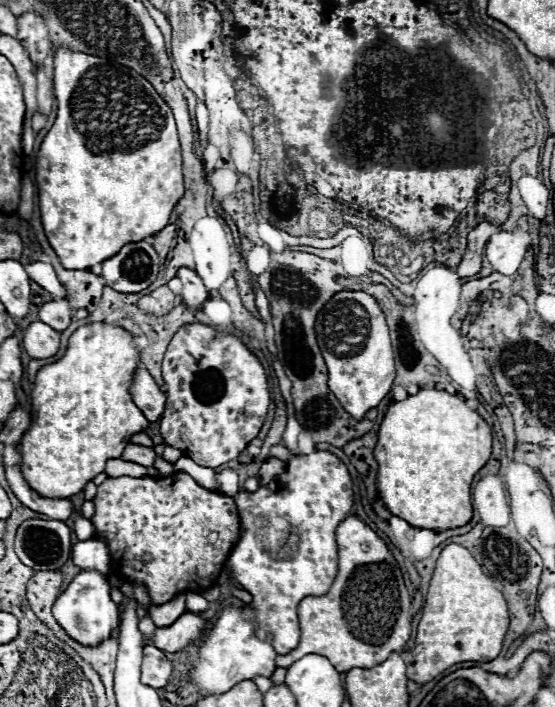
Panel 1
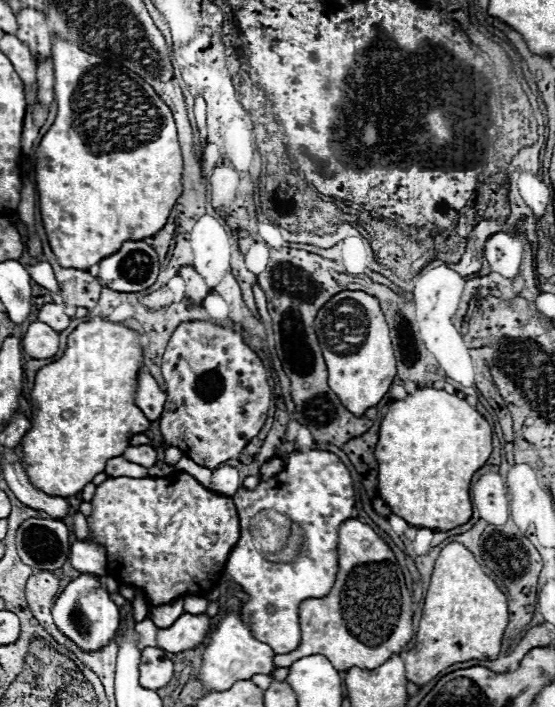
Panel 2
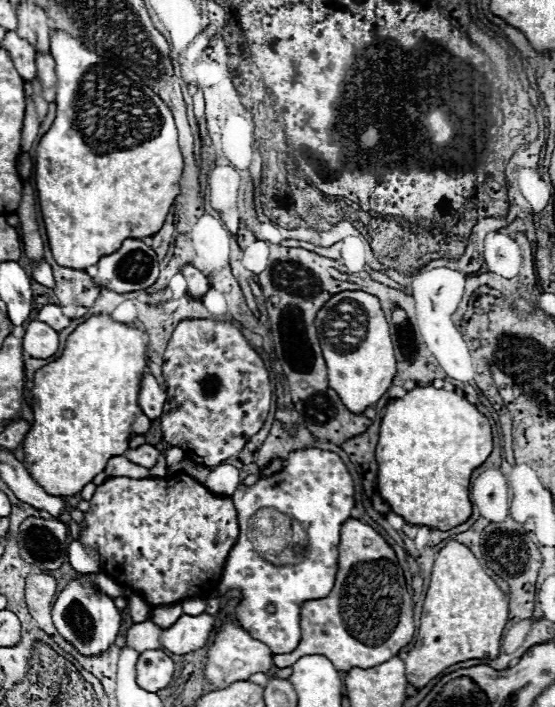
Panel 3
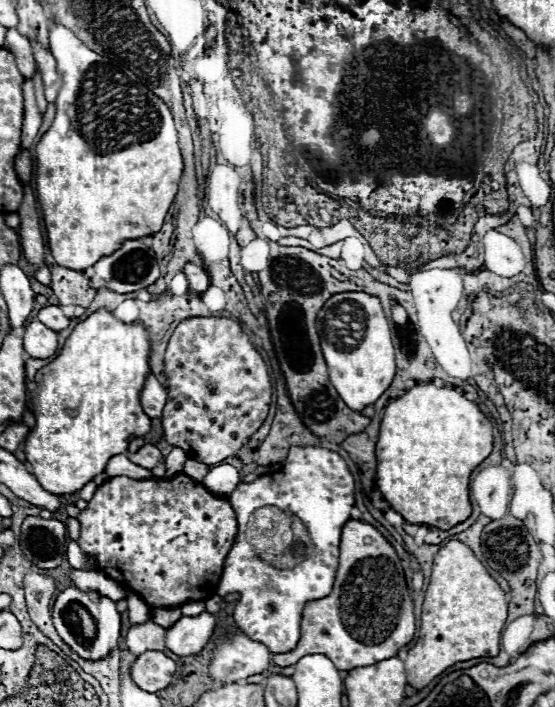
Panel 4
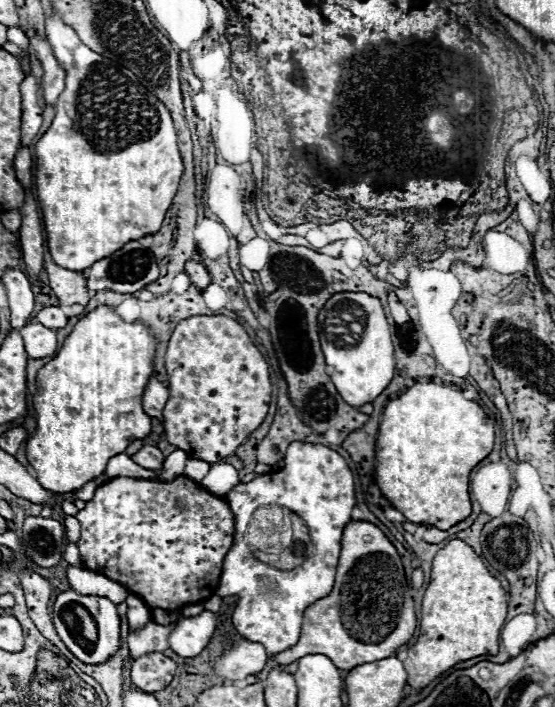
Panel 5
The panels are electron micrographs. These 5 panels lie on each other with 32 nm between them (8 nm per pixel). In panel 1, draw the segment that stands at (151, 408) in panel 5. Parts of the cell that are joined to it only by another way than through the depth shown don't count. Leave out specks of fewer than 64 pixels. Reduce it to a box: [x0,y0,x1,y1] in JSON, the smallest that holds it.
[132,368,166,422]

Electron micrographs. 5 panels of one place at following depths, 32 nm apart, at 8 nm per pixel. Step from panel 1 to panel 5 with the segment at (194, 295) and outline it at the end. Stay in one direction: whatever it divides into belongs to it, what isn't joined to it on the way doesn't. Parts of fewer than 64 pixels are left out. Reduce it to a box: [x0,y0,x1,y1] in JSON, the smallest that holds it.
[186,260,210,290]

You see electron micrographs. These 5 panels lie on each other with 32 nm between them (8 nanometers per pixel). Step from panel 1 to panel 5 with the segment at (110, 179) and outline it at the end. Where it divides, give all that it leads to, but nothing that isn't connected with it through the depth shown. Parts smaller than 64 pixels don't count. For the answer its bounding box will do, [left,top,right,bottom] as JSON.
[34,12,184,272]

